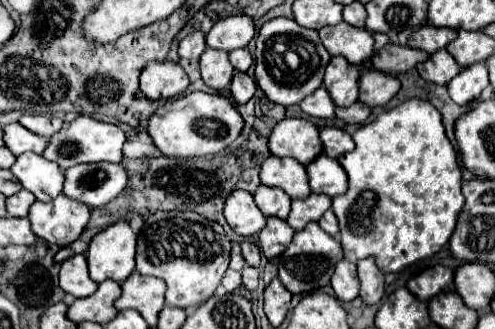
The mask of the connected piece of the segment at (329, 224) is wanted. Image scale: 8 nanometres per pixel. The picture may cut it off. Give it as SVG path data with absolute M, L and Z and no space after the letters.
M328 210L322 218L320 218L320 228L324 230L324 232L328 232L330 236L338 236L338 220L336 220L336 216L334 216L334 212L332 210Z

